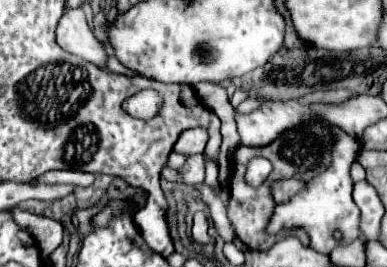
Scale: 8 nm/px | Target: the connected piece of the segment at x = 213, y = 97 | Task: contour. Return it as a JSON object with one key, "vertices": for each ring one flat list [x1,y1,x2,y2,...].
{"vertices":[[199,82,203,84,203,104,213,110,221,121,221,154,219,154,219,178,221,184,227,184,229,180,229,162,231,162,231,152,239,144,239,136,235,130,234,109,229,104,229,99,225,88,221,84,210,82]]}

